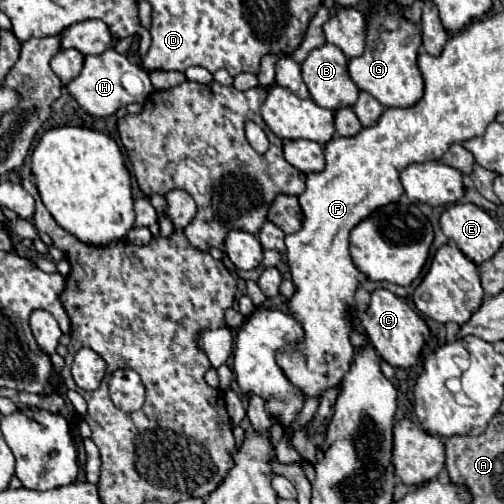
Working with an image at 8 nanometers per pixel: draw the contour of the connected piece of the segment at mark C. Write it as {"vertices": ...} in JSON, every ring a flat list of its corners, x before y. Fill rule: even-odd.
{"vertices":[[378,288,370,296,368,310,362,314,362,326,374,344,376,352,394,368,410,368,418,362,426,336,430,334,424,318,412,310,400,296,392,294,390,290]]}

